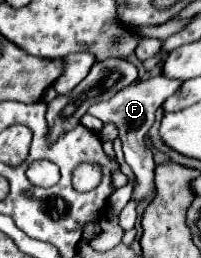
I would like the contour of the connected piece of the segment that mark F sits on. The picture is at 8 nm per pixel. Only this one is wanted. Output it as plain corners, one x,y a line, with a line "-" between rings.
159,76
159,78
149,78
149,80
139,80
127,88
123,88
121,92
117,92
111,100
107,102
99,102
95,106
91,106
87,112
97,116
99,120
103,120
105,124
107,122
115,122
119,126
119,136
121,136
121,142
123,142
123,154
125,154
125,162
131,166
135,178
137,178
137,184
133,188
133,196
131,200
127,202
127,206
121,210
119,214
119,224
125,228
125,230
131,230
134,228
135,220
137,220
137,206
149,198
155,190
153,186
153,168
155,168
155,162
153,162
153,150
151,148
145,148
147,140
147,132
149,128
153,126
155,122
155,112
157,108
161,108
161,104
173,96
179,88
181,88
183,80
173,80
173,78
167,78
167,76

